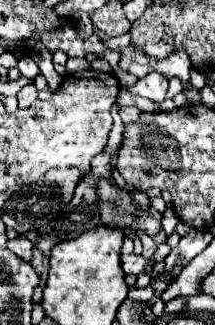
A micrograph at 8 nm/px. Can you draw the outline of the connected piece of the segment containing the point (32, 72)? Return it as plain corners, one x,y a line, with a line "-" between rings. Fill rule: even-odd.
29,56
21,58
17,66
19,66
21,74
23,74
23,76
27,76
27,78
35,78
35,76
39,76
39,74
41,74
41,72
39,72
39,66
37,66

